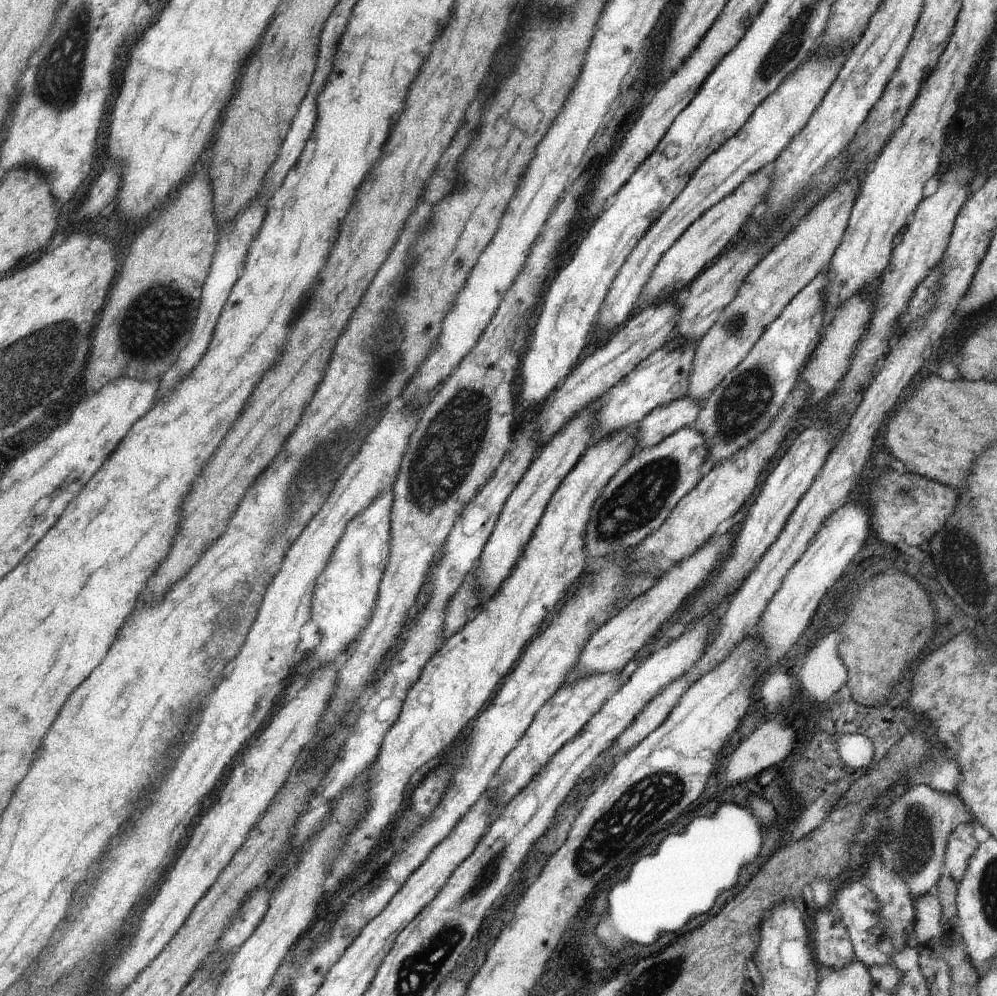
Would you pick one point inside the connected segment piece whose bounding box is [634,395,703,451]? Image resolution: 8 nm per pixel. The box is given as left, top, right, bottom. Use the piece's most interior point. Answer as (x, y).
(667, 419)

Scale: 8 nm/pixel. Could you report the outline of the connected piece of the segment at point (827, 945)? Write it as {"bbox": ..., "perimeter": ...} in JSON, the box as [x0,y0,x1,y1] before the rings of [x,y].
{"bbox":[812,911,854,968],"perimeter":[[[829,911],[817,912],[812,918],[815,924],[813,930],[813,952],[815,960],[828,968],[843,968],[854,961],[853,949],[840,917],[835,917]]]}

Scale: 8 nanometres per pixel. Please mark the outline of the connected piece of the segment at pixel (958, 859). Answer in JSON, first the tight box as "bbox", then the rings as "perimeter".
{"bbox":[943,823,978,882],"perimeter":[[[971,823],[958,824],[947,837],[943,857],[943,869],[956,882],[963,878],[967,860],[977,850],[978,843],[973,838]]]}

